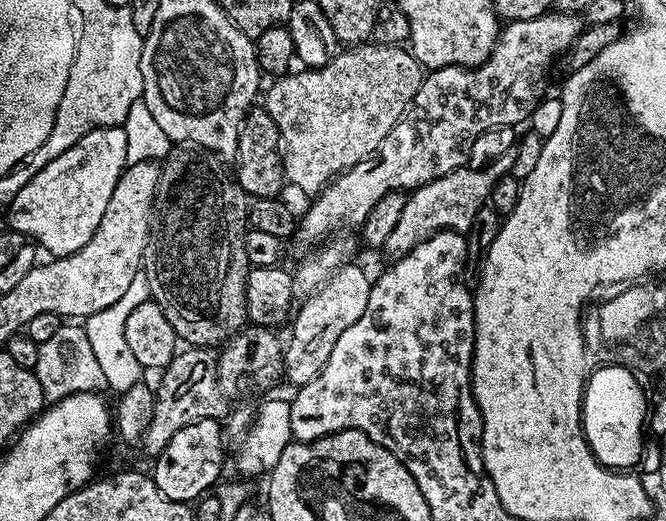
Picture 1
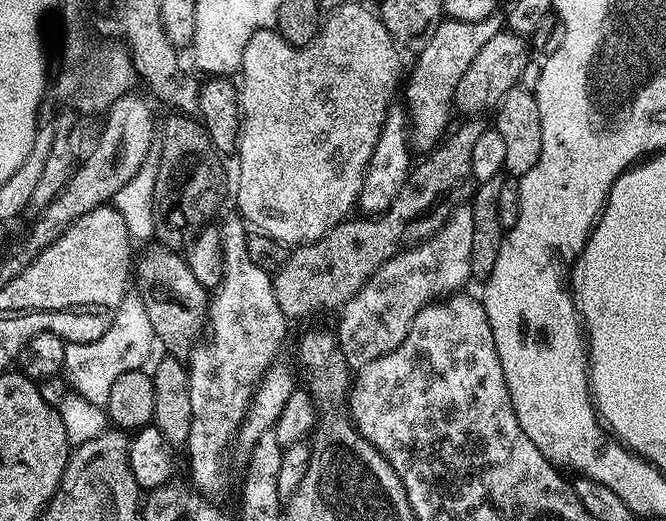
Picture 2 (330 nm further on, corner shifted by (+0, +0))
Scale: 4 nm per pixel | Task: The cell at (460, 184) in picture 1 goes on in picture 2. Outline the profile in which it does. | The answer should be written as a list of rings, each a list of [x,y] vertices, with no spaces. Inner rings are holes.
[[[465,206],[456,208],[452,217],[450,217],[429,240],[425,240],[423,244],[417,244],[415,248],[410,248],[408,251],[400,252],[394,258],[390,258],[368,281],[366,281],[362,286],[362,290],[358,294],[354,294],[354,298],[350,298],[350,302],[346,302],[342,311],[339,313],[339,316],[341,316],[340,328],[338,327],[338,339],[342,354],[344,356],[352,356],[352,363],[348,365],[349,369],[353,364],[358,364],[361,368],[366,367],[367,364],[364,362],[364,356],[374,356],[376,358],[376,352],[387,354],[390,350],[397,348],[404,340],[404,335],[408,332],[408,328],[412,324],[412,319],[414,319],[422,309],[427,307],[428,304],[440,302],[453,294],[459,293],[461,289],[463,289],[460,287],[466,282],[469,283],[472,275],[472,271],[470,270],[470,246],[472,243],[474,243],[474,214],[472,213],[471,207]]]

